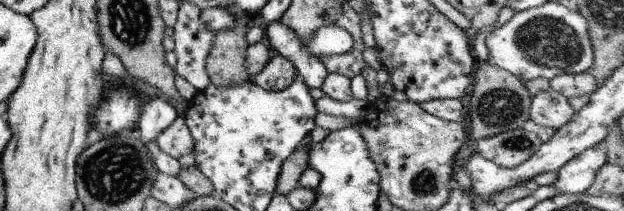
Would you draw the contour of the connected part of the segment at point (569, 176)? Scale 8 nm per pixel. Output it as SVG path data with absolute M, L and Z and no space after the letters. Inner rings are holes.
M598 144L577 154L556 170L558 178L552 184L559 194L582 194L587 192L598 169L607 162L606 147Z

